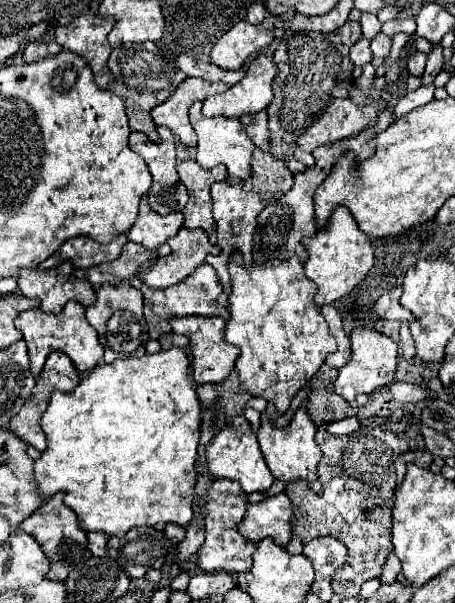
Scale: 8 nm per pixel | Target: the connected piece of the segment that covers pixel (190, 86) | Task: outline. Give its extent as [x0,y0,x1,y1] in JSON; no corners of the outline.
[151,78,229,146]

